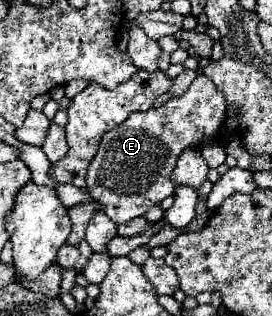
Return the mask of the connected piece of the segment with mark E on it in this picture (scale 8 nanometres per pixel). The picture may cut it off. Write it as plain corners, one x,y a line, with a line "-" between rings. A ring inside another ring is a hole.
200,74
192,86
188,88
186,94
168,100
160,108
150,108
148,112
134,112
130,114
120,126
110,130
108,134
102,136
100,148
88,168
88,192
94,200
98,200
106,214
112,218
114,224
124,224
130,222
136,216
144,216
150,206
160,204
166,196
174,194
174,182
170,180
170,174
176,166
176,160
180,152
184,152
190,146
204,146
204,144
216,144
222,142
220,136
220,126
224,122
224,112
226,112
226,100
224,96
216,90
214,82
208,80
208,76

